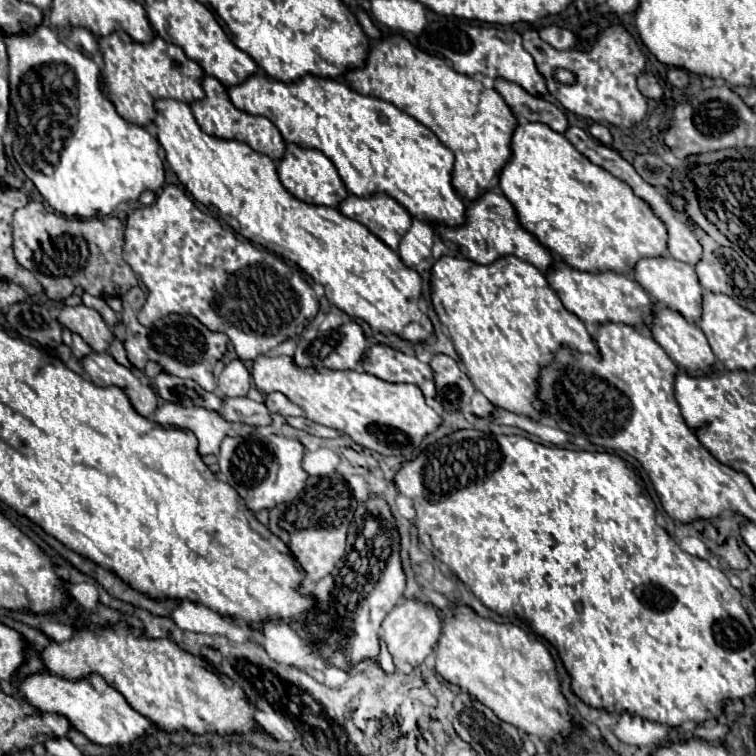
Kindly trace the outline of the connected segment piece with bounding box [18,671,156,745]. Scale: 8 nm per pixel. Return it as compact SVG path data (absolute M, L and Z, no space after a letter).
M48 671L32 673L20 681L18 691L36 709L64 715L76 731L80 731L98 745L128 745L142 735L150 735L156 729L152 721L136 713L126 703L126 699L114 687L110 687L98 673L76 681L66 677L56 677L54 673Z

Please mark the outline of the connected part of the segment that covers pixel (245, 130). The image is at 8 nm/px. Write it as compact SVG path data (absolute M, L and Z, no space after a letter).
M204 75L200 85L204 89L206 97L204 99L198 99L198 101L192 101L190 107L192 107L194 119L198 121L198 125L208 135L214 135L214 137L220 137L220 139L236 139L236 141L242 141L242 143L250 145L254 151L264 153L264 155L268 155L274 161L278 161L284 155L286 143L284 143L280 131L274 127L274 123L270 119L260 117L260 115L250 115L250 113L244 113L244 111L236 109L232 105L232 101L228 99L228 95L226 95L226 87L218 79L214 79L210 75Z

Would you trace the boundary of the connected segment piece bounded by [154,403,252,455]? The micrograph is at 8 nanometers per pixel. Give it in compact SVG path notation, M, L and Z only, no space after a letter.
M164 403L162 407L158 407L154 413L154 421L162 427L178 427L192 431L200 443L200 455L218 455L224 437L248 435L252 431L250 425L224 421L216 411L200 407L182 407L176 403Z

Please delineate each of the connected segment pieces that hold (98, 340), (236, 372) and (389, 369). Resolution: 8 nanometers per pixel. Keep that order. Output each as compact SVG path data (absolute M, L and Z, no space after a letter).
M78 305L78 307L62 307L58 321L62 327L78 333L96 353L106 353L110 341L114 339L112 331L104 323L98 311Z
M232 361L224 367L222 375L218 377L218 391L224 397L244 397L250 389L250 373L242 361Z
M372 345L362 361L366 373L388 383L412 383L420 387L424 397L436 397L434 373L428 363L418 361L390 345Z

